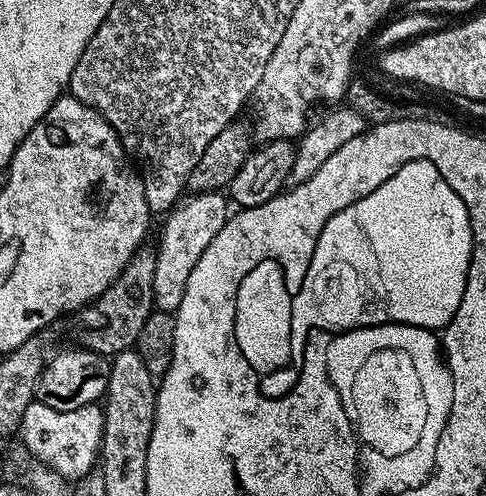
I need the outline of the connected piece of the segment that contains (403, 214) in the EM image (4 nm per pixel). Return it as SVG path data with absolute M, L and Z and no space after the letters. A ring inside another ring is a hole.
M410 165L410 169L402 169L390 185L382 185L374 197L366 197L362 205L354 205L354 209L346 209L342 217L332 215L328 223L318 236L316 247L312 251L312 259L308 263L308 271L304 275L304 283L298 289L298 294L290 298L290 307L288 316L290 316L290 357L294 363L301 362L307 348L306 336L310 333L310 328L323 329L326 335L337 335L347 333L349 329L363 329L366 325L411 325L431 331L441 331L446 328L446 317L454 313L454 305L458 305L458 293L462 293L462 265L466 265L466 213L462 213L462 205L458 205L458 197L442 185L442 177L430 169L430 165ZM369 301L391 301L394 306L391 309L385 309L378 305L375 309L369 309L366 304Z

